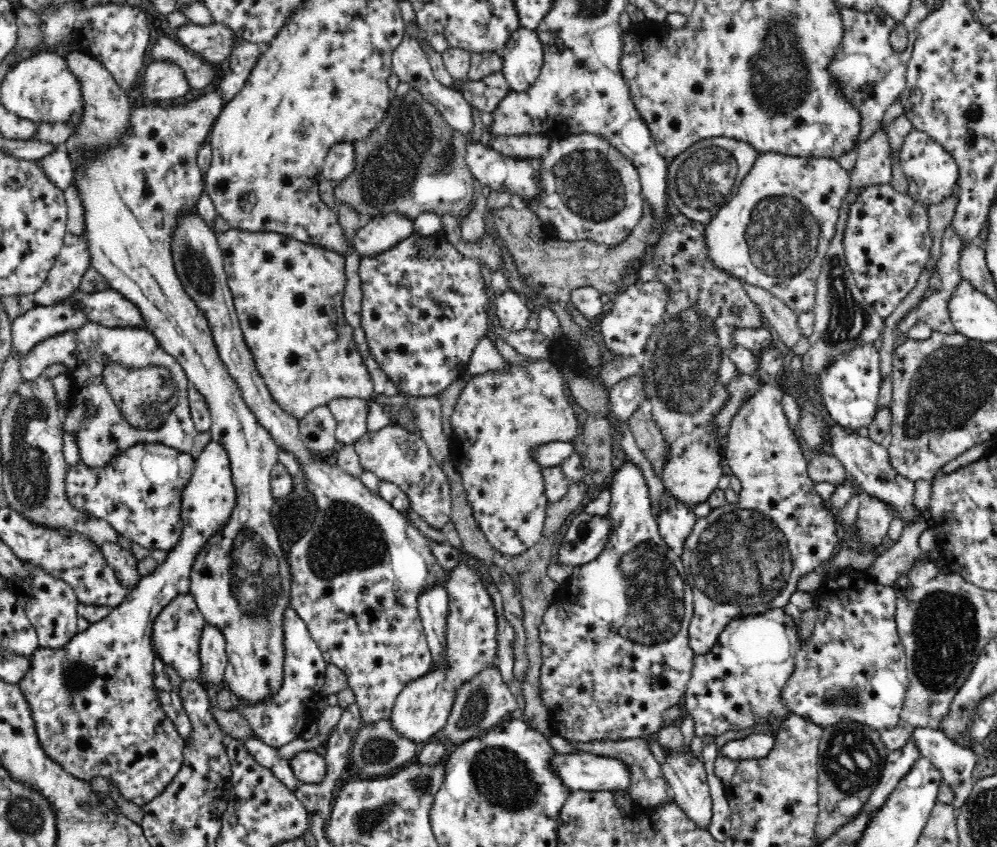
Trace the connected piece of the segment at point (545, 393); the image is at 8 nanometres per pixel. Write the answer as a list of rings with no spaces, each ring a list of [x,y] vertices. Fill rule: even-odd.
[[[568,304],[566,309],[571,321],[578,327],[579,337],[564,334],[550,340],[549,353],[545,357],[526,357],[524,365],[507,361],[504,370],[474,375],[460,392],[452,413],[454,454],[451,456],[460,471],[462,486],[466,491],[473,517],[491,546],[505,555],[525,554],[541,540],[548,503],[543,483],[543,468],[534,457],[534,452],[556,440],[572,442],[576,438],[578,417],[574,417],[574,400],[566,392],[571,377],[575,375],[578,377],[585,374],[587,378],[595,379],[595,376],[588,376],[587,358],[584,357],[586,351],[582,347],[586,340],[590,342],[590,338],[598,339],[594,324],[578,307]]]

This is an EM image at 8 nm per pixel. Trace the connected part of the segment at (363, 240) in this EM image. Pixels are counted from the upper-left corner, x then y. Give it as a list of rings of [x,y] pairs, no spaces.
[[[390,212],[386,216],[372,218],[360,228],[354,238],[354,246],[363,258],[374,258],[414,232],[412,220]]]

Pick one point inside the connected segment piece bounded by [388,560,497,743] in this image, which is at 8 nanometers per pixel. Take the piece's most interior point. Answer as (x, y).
(421, 709)

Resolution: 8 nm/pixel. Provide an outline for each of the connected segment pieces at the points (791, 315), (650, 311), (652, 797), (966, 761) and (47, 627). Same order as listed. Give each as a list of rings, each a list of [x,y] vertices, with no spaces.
[[[744,283],[752,301],[758,303],[767,326],[774,332],[776,343],[786,351],[796,346],[802,337],[798,326],[798,312],[789,301],[776,298],[770,291]]]
[[[636,281],[630,288],[614,297],[614,302],[599,318],[598,328],[602,338],[601,343],[614,355],[635,356],[640,358],[645,349],[645,344],[651,335],[651,330],[663,318],[665,306],[667,305],[667,294],[669,290],[665,284],[659,282]]]
[[[638,738],[638,740],[596,740],[594,743],[582,743],[569,740],[570,744],[578,745],[582,751],[586,751],[598,756],[604,756],[606,758],[614,758],[619,760],[630,773],[629,784],[627,786],[628,791],[632,795],[636,807],[639,809],[650,809],[662,802],[666,802],[668,797],[671,796],[668,783],[662,772],[662,767],[650,747],[650,739]]]
[[[916,727],[911,740],[918,745],[921,756],[926,757],[942,774],[942,780],[952,789],[951,802],[953,811],[957,815],[965,800],[970,796],[974,784],[977,758],[972,748],[964,748],[950,740],[940,729],[932,727]]]
[[[27,563],[26,565],[32,567],[32,573],[34,573],[34,582],[32,582],[32,584],[8,580],[4,586],[16,593],[18,600],[23,602],[26,614],[36,629],[39,647],[54,650],[62,649],[79,633],[76,625],[76,620],[78,620],[79,617],[76,605],[80,602],[78,602],[74,589],[71,586],[67,586],[67,584],[61,582],[61,580],[51,578],[51,576],[47,574],[47,572],[43,572],[41,568],[35,568]]]

